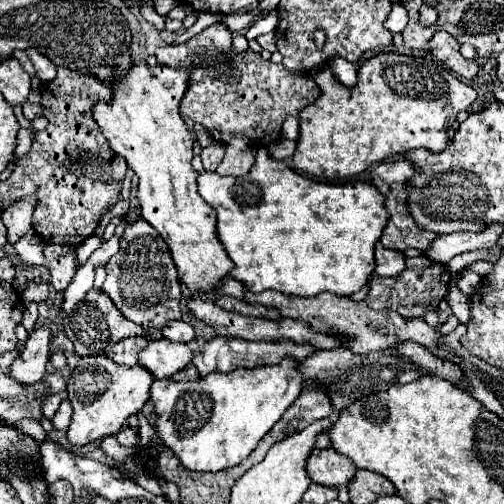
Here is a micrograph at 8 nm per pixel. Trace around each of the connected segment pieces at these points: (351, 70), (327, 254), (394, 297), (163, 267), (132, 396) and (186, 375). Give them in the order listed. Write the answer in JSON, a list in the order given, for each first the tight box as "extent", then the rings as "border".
[{"extent":[330,59,356,87],"border":[[[332,59],[330,69],[332,69],[334,77],[338,79],[338,83],[342,83],[346,87],[356,85],[356,67],[352,63],[348,63],[346,59]]]},{"extent":[198,149,388,297],"border":[[[260,149],[254,167],[242,177],[220,177],[208,171],[200,173],[198,191],[218,213],[218,239],[236,265],[230,275],[252,293],[276,289],[286,295],[312,297],[330,291],[346,297],[360,291],[374,271],[374,245],[380,241],[388,223],[388,213],[384,209],[384,195],[370,183],[318,183],[298,175],[284,161]]]},{"extent":[364,255,450,319],"border":[[[420,255],[406,259],[406,269],[396,277],[382,279],[374,275],[370,281],[370,291],[364,301],[372,309],[396,311],[404,319],[414,319],[414,317],[424,317],[428,311],[438,311],[438,305],[444,299],[448,285],[450,285],[450,271],[446,269],[446,265],[436,263],[426,255]]]},{"extent":[102,219,182,329],"border":[[[138,219],[124,229],[120,237],[120,251],[106,263],[106,281],[102,289],[110,295],[120,313],[140,325],[142,329],[162,329],[172,319],[182,319],[178,271],[164,239],[152,225]]]},{"extent":[66,355,154,447],"border":[[[106,355],[96,357],[80,357],[78,365],[70,371],[66,383],[68,401],[72,403],[72,421],[68,427],[68,441],[76,447],[88,445],[92,441],[118,435],[126,419],[138,413],[150,393],[154,377],[142,365],[126,367],[110,361]]]},{"extent":[172,363,198,381],"border":[[[190,363],[190,365],[186,365],[182,371],[178,371],[172,379],[174,379],[174,381],[196,381],[196,379],[198,379],[198,371],[196,371],[196,367]]]}]

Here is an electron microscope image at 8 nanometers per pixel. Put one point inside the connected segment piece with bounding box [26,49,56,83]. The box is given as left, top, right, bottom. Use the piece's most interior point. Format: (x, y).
(46, 70)

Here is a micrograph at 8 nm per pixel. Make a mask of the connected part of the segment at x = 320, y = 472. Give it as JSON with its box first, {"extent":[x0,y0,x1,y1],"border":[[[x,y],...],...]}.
{"extent":[308,449,356,487],"border":[[[314,449],[308,457],[308,475],[324,487],[348,487],[356,475],[356,465],[330,449]]]}

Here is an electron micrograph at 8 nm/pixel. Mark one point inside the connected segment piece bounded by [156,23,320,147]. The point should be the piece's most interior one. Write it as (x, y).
(243, 95)

